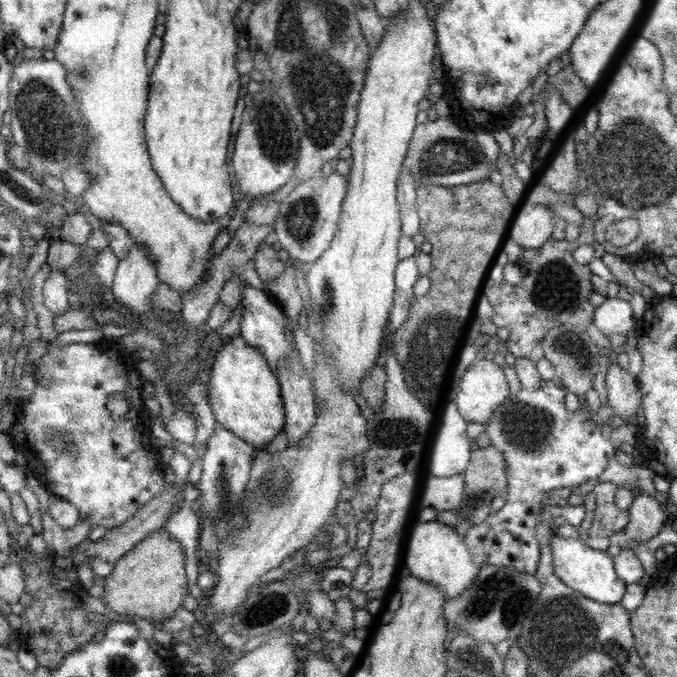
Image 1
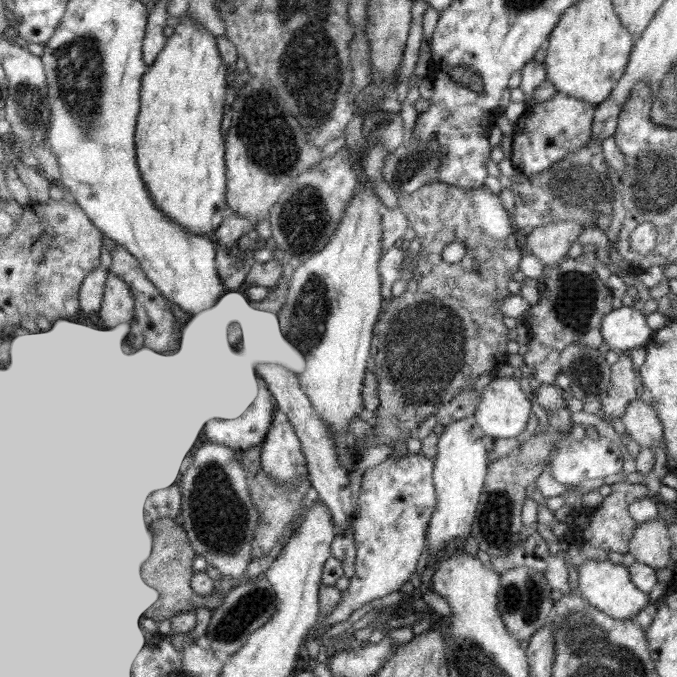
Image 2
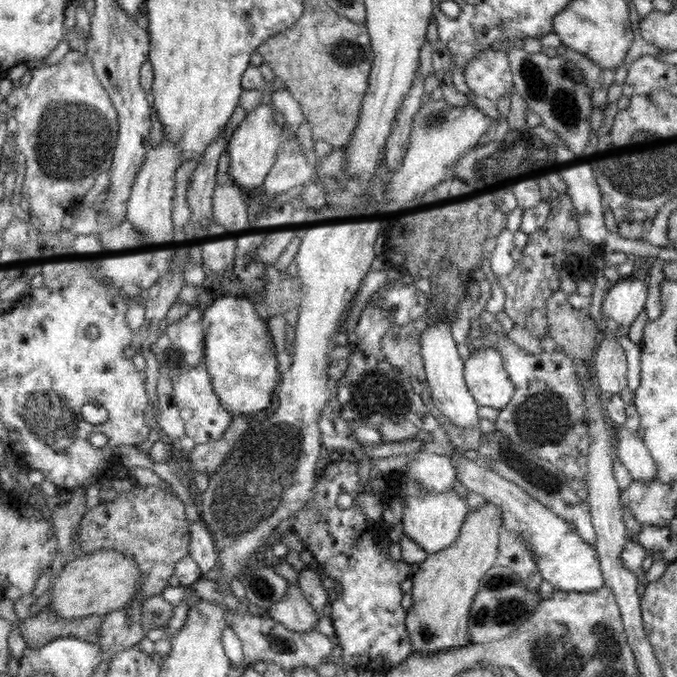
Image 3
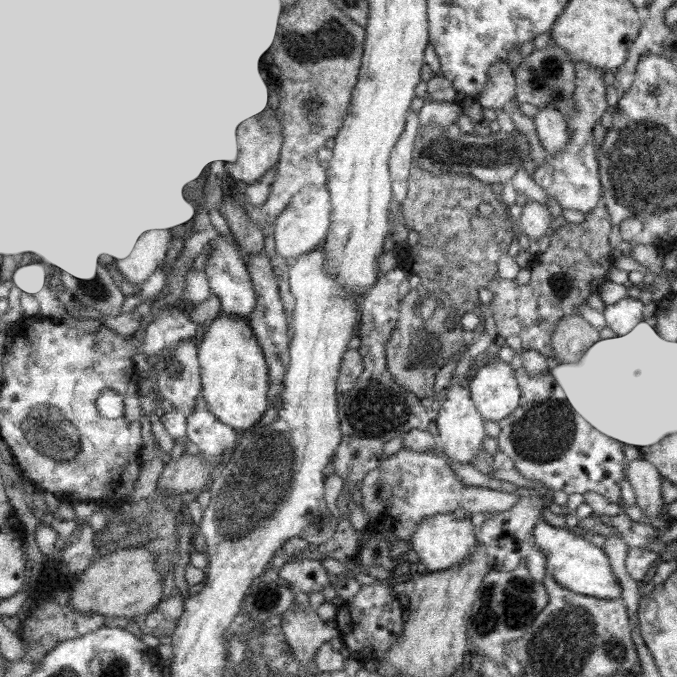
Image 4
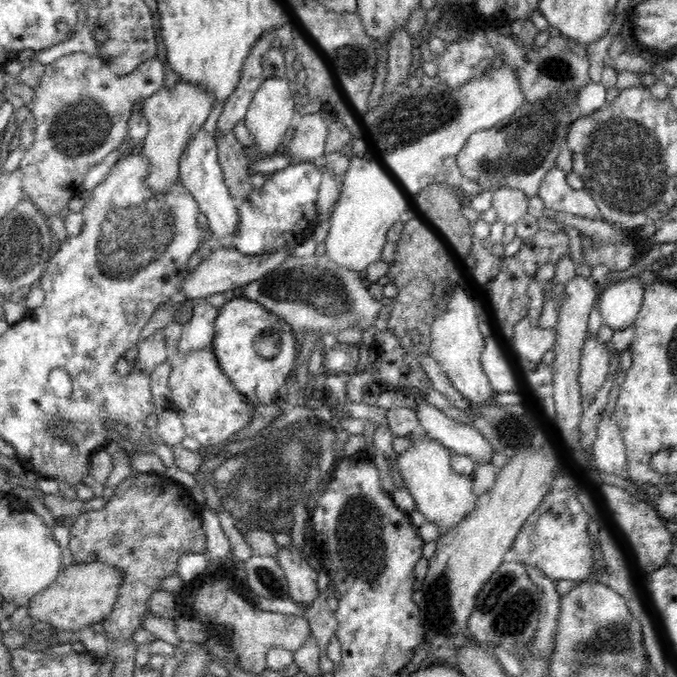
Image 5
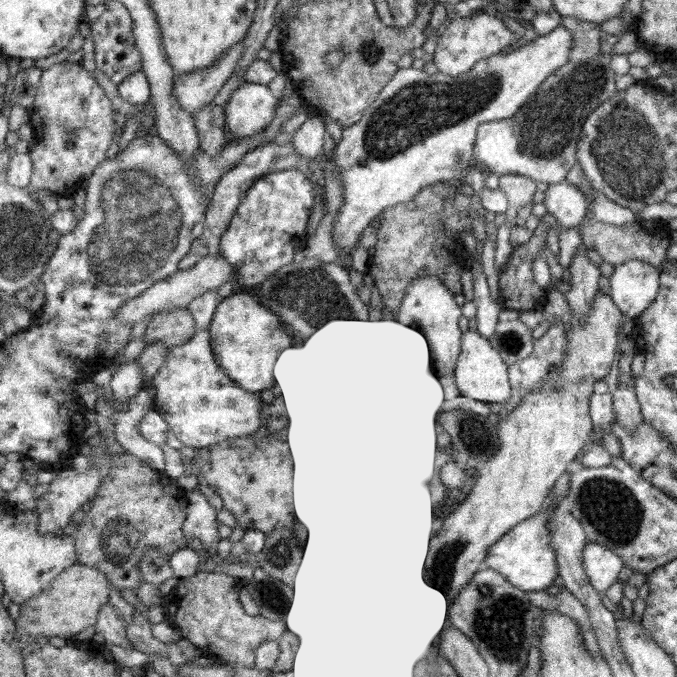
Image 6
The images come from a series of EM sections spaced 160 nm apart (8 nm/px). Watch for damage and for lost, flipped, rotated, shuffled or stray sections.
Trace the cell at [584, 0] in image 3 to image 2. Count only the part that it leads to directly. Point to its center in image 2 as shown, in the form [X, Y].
[589, 52]

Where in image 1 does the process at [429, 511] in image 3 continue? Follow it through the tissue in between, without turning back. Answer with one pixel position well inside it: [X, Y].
[432, 551]

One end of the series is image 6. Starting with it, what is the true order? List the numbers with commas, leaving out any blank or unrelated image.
6, 5, 3, 4, 1, 2

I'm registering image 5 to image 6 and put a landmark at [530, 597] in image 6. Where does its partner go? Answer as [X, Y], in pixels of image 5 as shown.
[544, 588]

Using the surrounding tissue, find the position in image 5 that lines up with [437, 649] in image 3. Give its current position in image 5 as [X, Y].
[444, 649]

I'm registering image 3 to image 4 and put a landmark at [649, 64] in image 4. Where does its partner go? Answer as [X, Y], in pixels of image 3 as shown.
[652, 77]

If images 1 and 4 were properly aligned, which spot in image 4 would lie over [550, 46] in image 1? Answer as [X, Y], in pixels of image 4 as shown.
[532, 38]

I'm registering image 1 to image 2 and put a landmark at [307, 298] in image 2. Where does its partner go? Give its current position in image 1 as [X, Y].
[319, 303]

